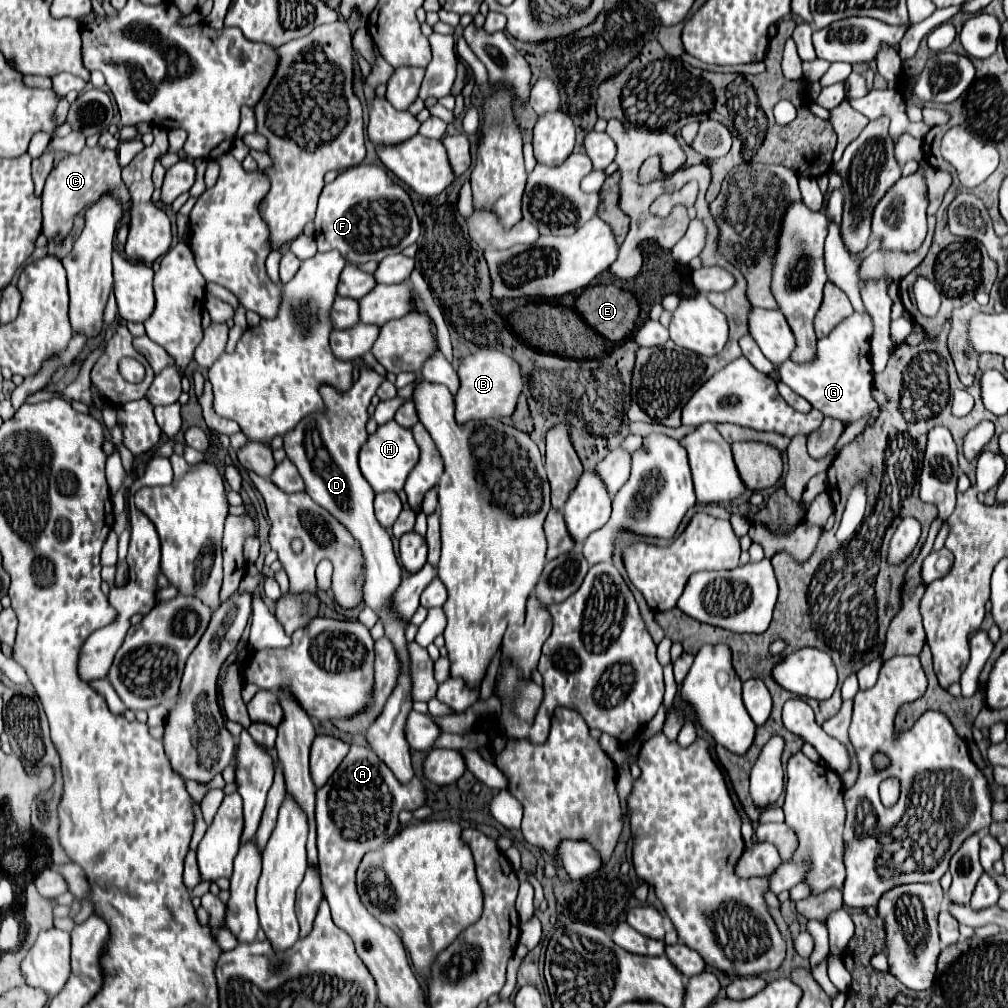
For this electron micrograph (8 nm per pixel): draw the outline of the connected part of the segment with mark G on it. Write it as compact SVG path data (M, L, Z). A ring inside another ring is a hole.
M854 312L846 322L838 324L826 338L818 340L816 356L812 360L796 364L788 358L778 364L776 370L780 374L780 380L790 386L798 396L806 398L824 416L854 422L866 412L876 410L876 402L872 398L874 370L870 360L870 338L870 316Z

